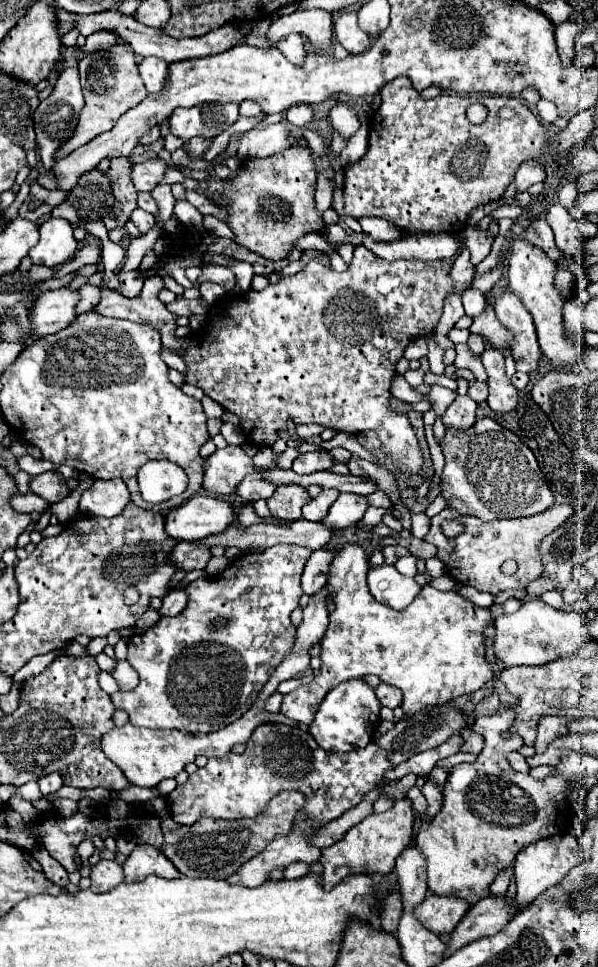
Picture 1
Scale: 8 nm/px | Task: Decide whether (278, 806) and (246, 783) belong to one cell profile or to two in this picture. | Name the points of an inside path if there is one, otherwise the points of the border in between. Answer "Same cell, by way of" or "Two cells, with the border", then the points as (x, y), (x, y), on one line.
Two cells, with the border (247, 818), (255, 818), (262, 815), (268, 807), (269, 801), (283, 791), (300, 791), (304, 795)

